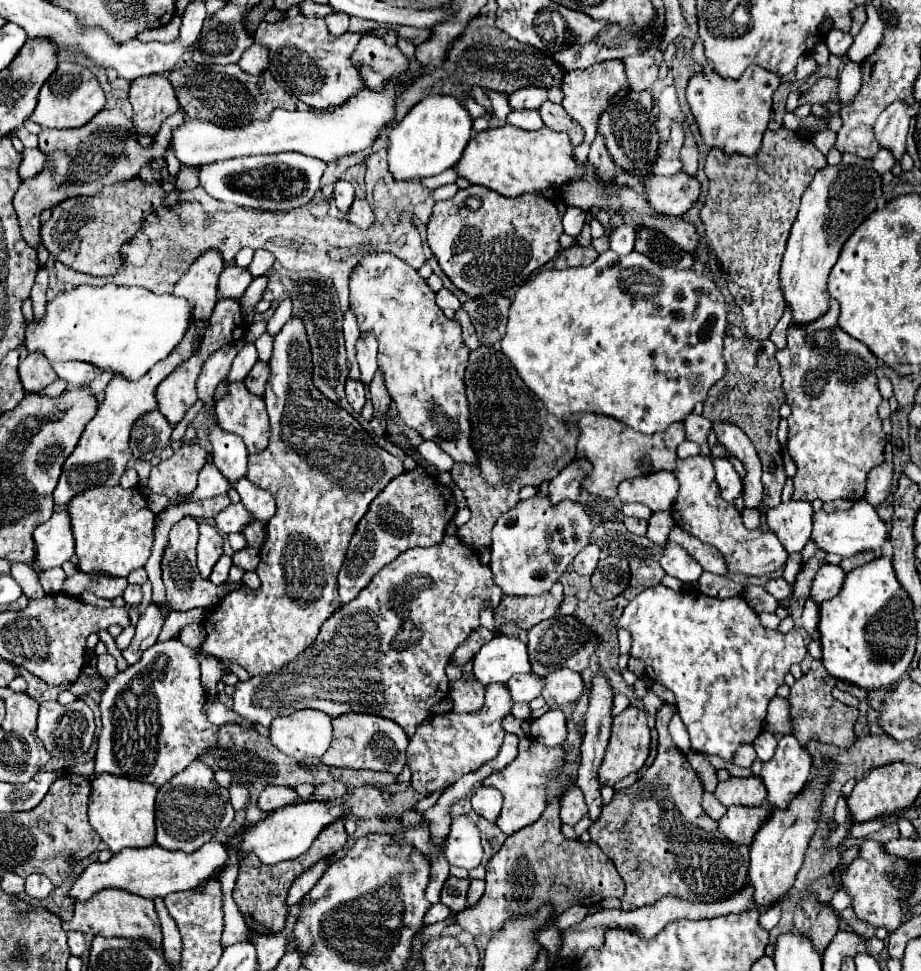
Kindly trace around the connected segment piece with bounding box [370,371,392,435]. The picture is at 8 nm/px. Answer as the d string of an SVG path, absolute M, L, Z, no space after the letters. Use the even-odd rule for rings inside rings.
M378 371L376 377L372 379L370 395L372 395L372 405L374 405L374 417L372 417L370 425L372 425L372 429L376 431L376 435L384 435L384 429L382 429L382 425L380 425L380 419L382 419L382 415L388 411L392 399L390 399L386 387L384 387L384 379L382 379L382 373L380 373L380 371Z

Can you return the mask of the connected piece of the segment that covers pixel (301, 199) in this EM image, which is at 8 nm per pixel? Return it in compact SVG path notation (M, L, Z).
M292 151L274 155L248 155L200 167L200 185L210 197L224 203L266 211L290 211L306 205L314 197L314 193L320 189L320 177L324 169L324 161Z

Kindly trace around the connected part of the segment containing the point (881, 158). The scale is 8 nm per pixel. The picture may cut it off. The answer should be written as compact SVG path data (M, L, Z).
M882 147L882 149L876 153L876 157L874 157L874 169L876 169L878 173L890 171L890 169L894 167L894 163L896 163L894 153L892 153L890 149L884 149L884 147Z

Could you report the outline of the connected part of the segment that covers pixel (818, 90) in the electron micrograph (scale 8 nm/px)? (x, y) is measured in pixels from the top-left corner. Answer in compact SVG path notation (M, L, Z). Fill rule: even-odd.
M818 79L800 99L800 105L804 103L826 103L826 101L838 101L836 99L838 81L832 79Z

